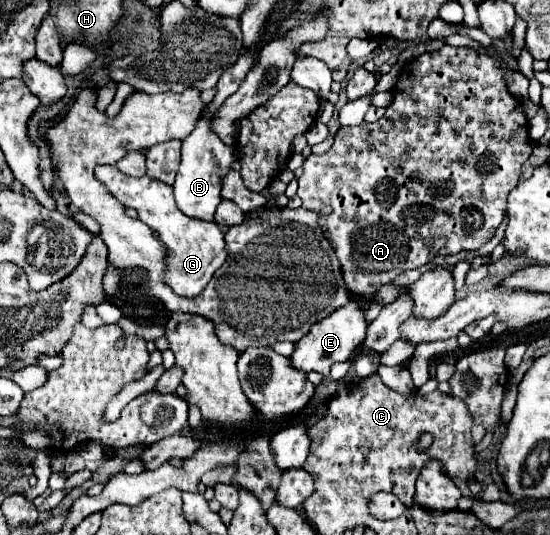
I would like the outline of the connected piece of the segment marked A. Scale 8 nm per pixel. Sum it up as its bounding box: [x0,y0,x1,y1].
[298,47,534,297]

